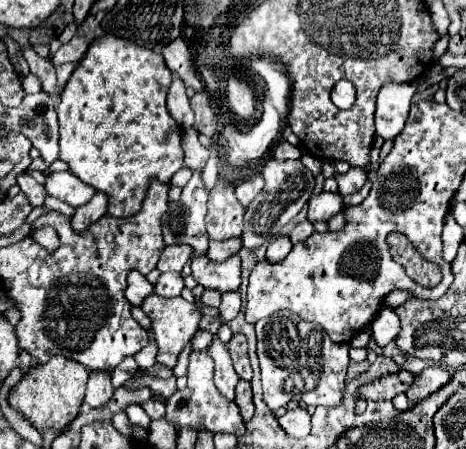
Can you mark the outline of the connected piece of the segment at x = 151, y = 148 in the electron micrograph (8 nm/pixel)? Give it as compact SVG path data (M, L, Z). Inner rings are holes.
M104 35L88 47L84 59L78 63L60 95L60 105L56 107L60 123L60 159L70 165L70 171L78 179L108 195L108 215L112 217L132 217L140 211L150 179L168 183L182 167L182 129L166 109L170 81L172 73L160 53L128 43L128 39Z

